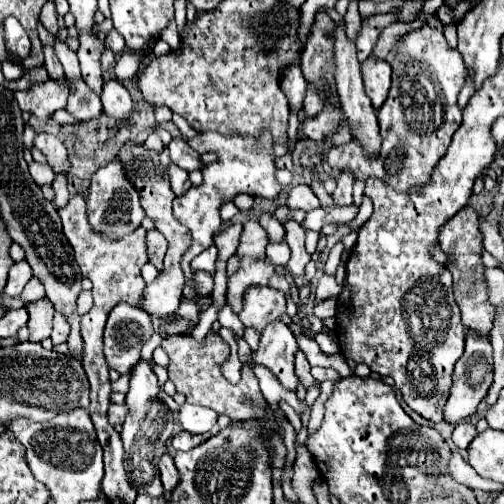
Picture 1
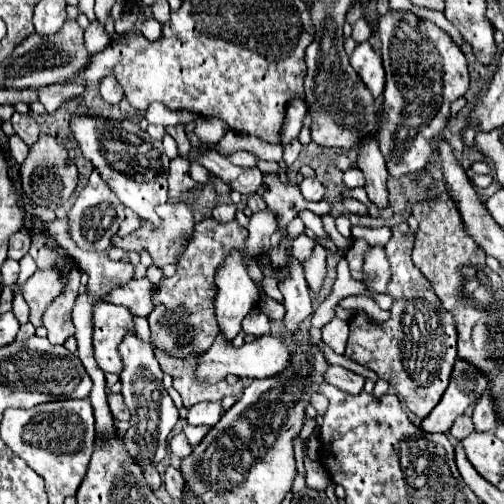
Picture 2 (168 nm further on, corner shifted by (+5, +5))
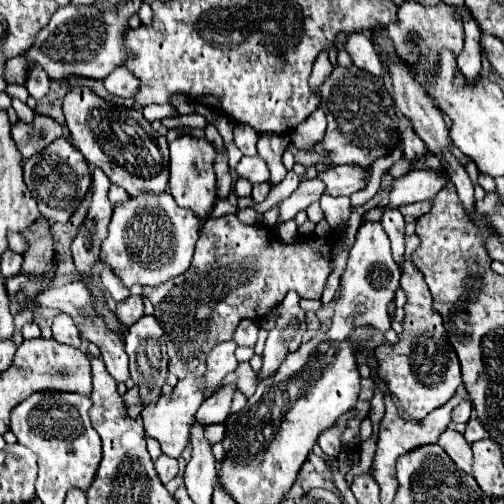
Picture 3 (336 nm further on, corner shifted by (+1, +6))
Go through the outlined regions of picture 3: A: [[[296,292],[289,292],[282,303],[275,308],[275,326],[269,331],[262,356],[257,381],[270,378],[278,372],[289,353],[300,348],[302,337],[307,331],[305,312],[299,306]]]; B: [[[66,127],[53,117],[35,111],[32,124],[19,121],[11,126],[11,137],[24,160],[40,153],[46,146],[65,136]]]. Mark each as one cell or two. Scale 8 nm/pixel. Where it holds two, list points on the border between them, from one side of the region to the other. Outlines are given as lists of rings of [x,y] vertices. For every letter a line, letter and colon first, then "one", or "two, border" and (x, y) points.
A: one
B: one

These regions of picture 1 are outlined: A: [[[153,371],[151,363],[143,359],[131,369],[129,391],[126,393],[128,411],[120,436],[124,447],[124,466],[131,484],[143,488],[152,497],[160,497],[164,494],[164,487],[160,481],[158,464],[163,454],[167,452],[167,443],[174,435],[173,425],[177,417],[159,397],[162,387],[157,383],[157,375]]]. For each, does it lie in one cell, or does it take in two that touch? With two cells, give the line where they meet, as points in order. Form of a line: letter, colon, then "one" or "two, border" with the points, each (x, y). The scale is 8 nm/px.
A: one

